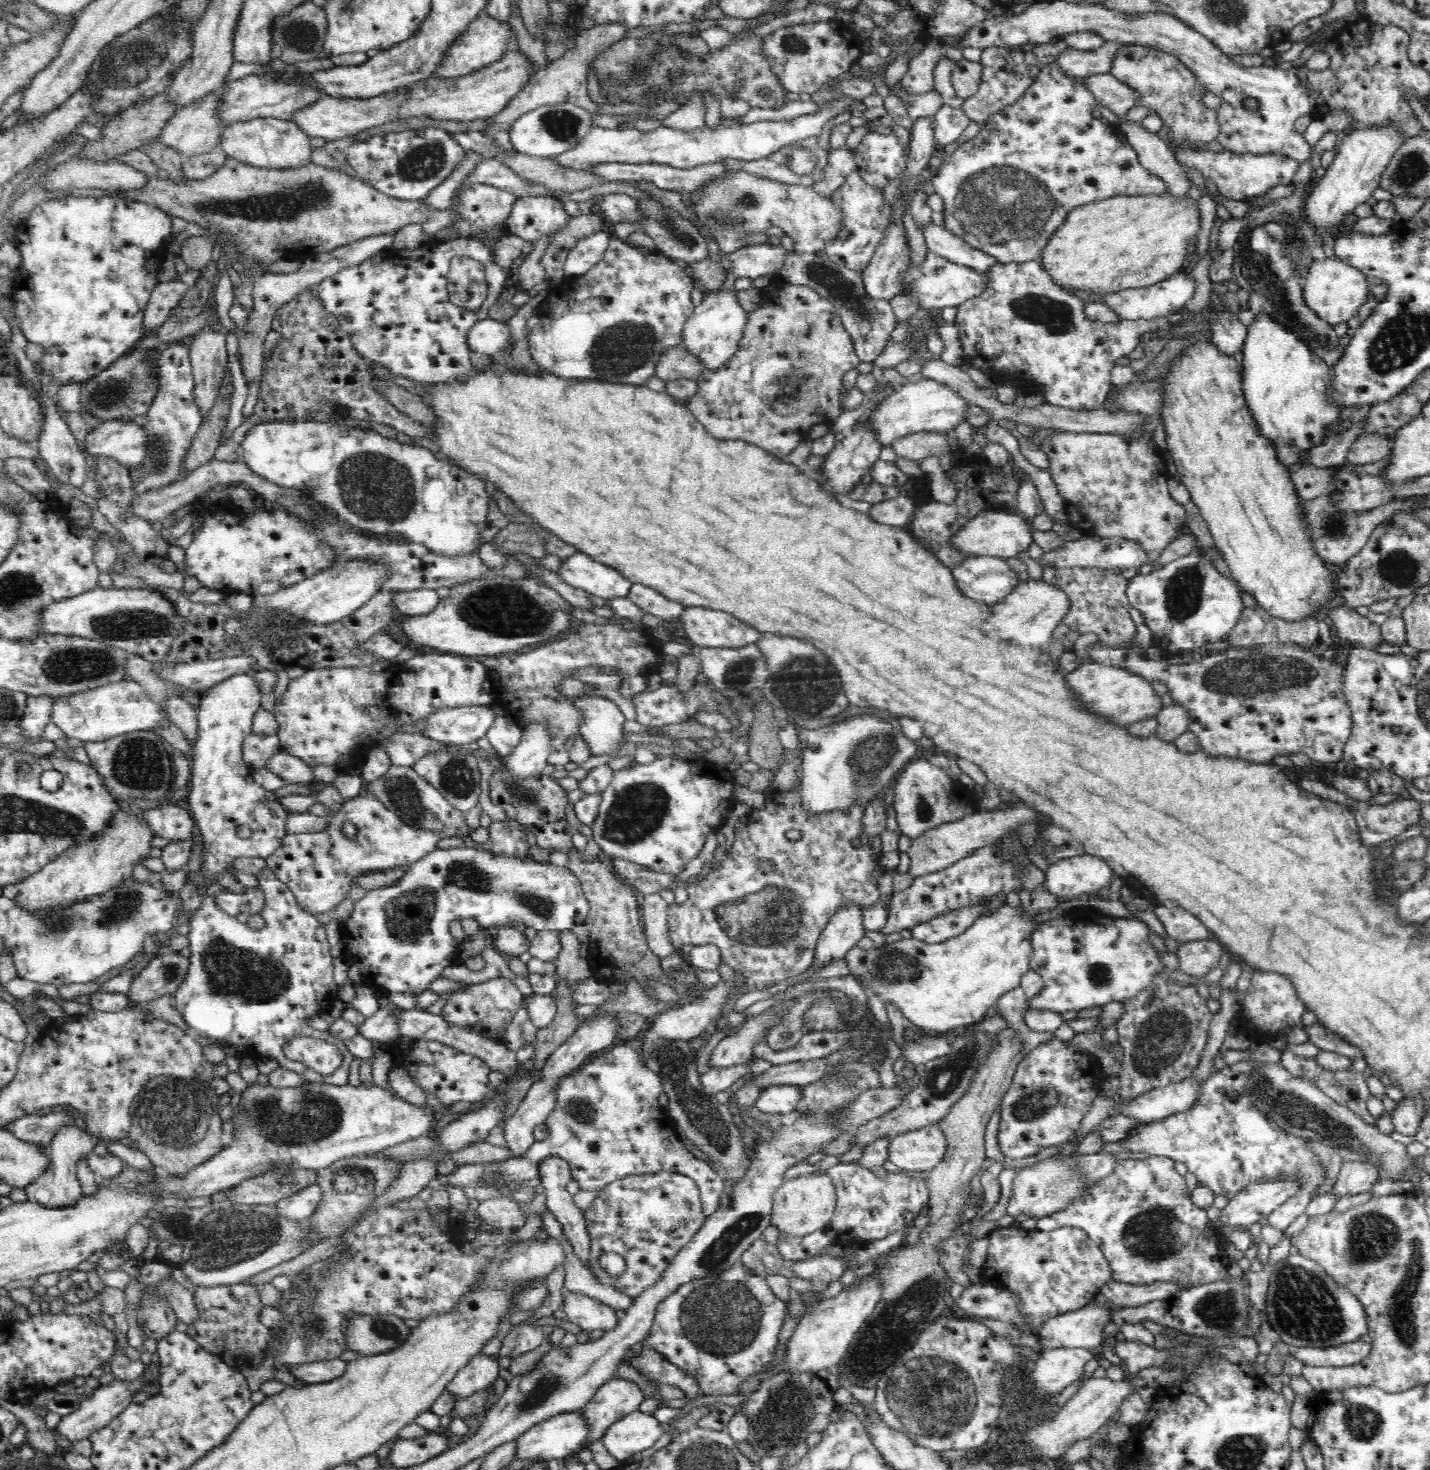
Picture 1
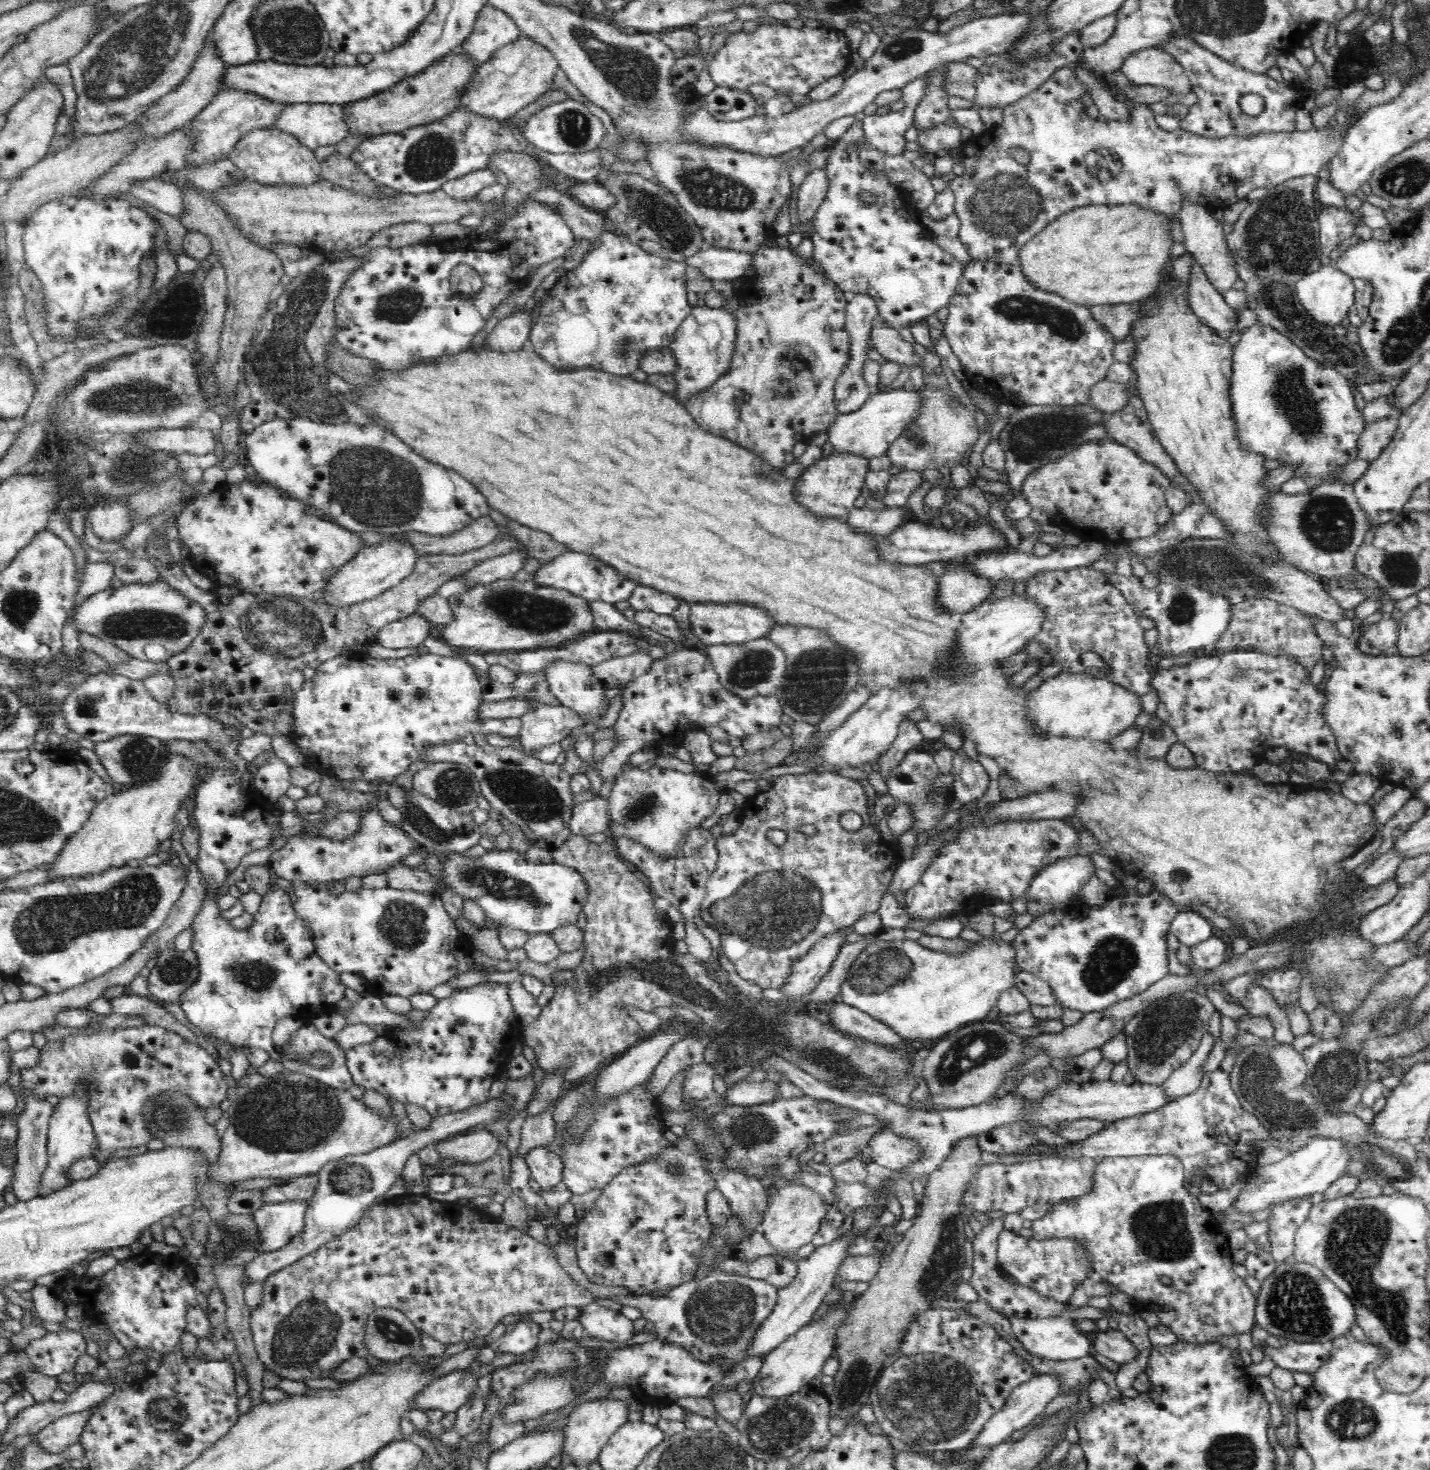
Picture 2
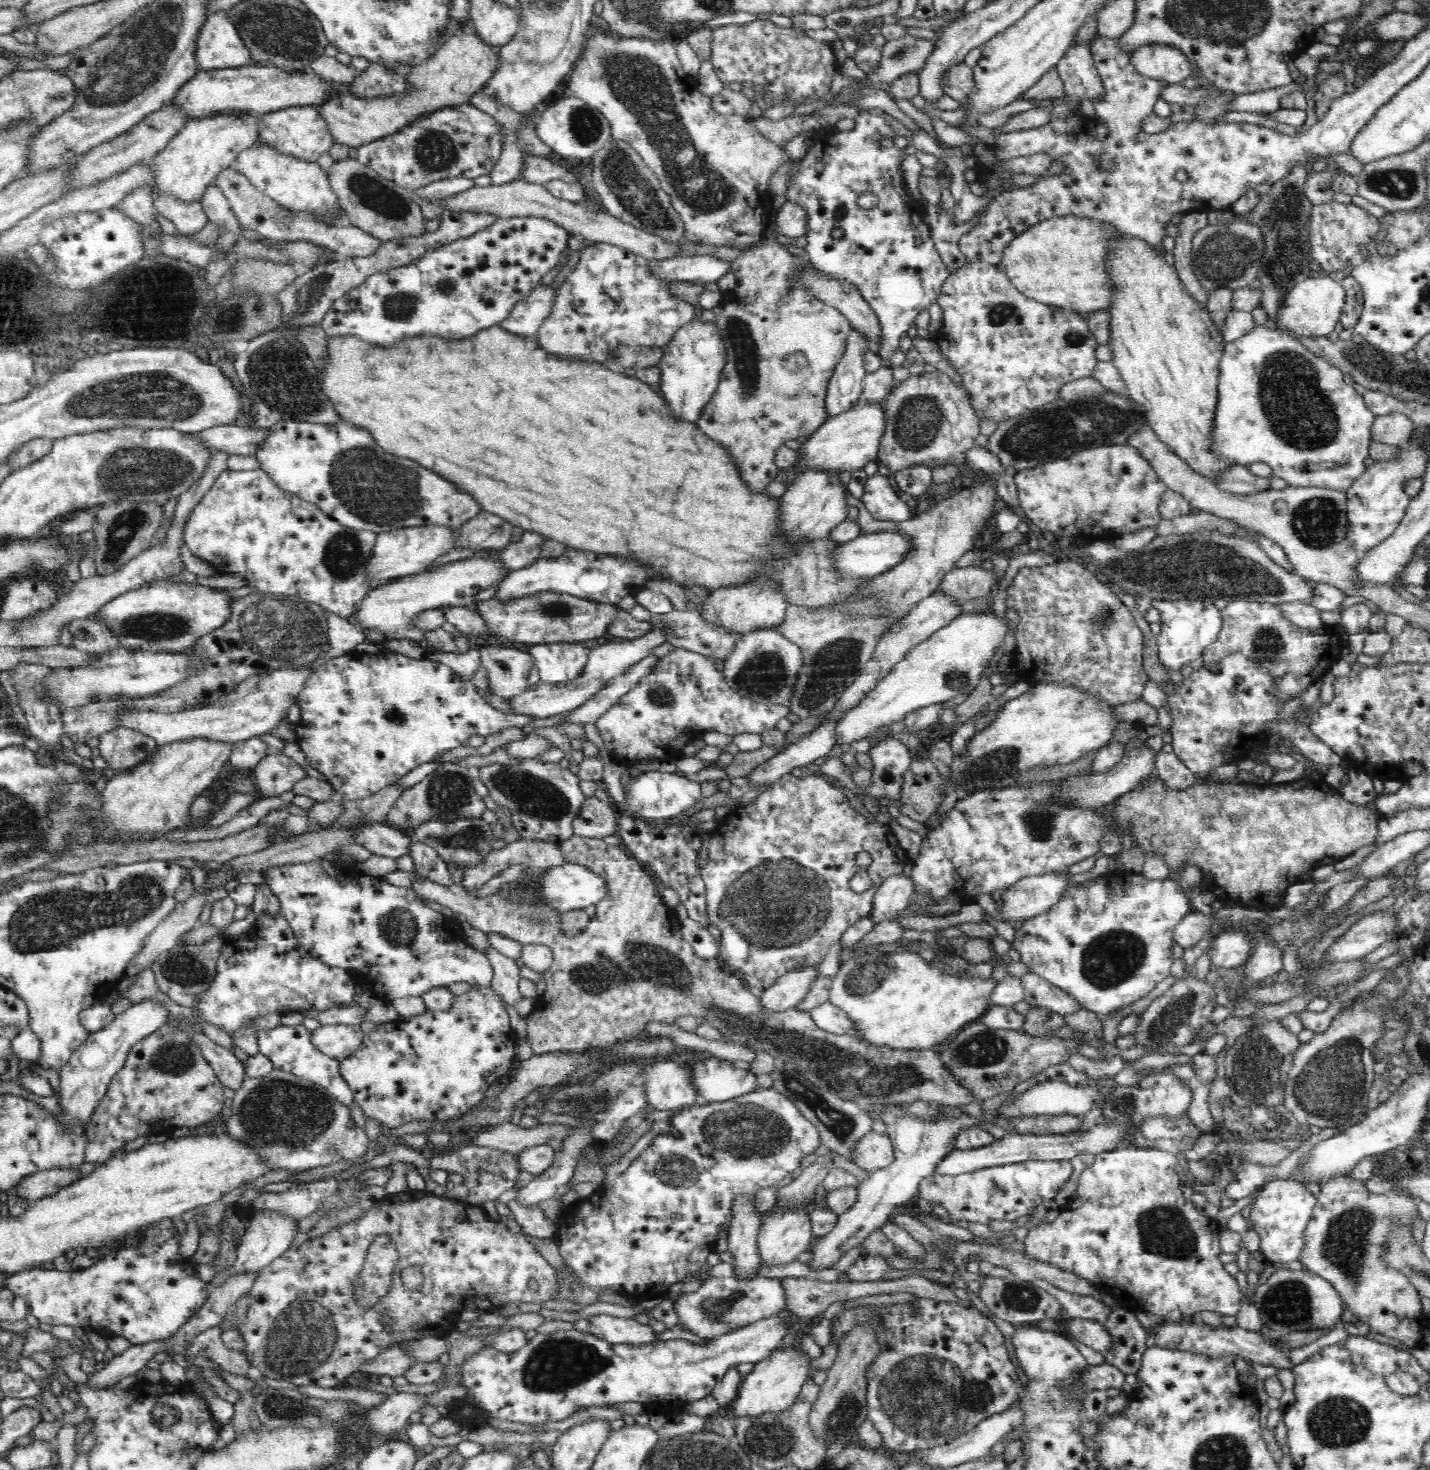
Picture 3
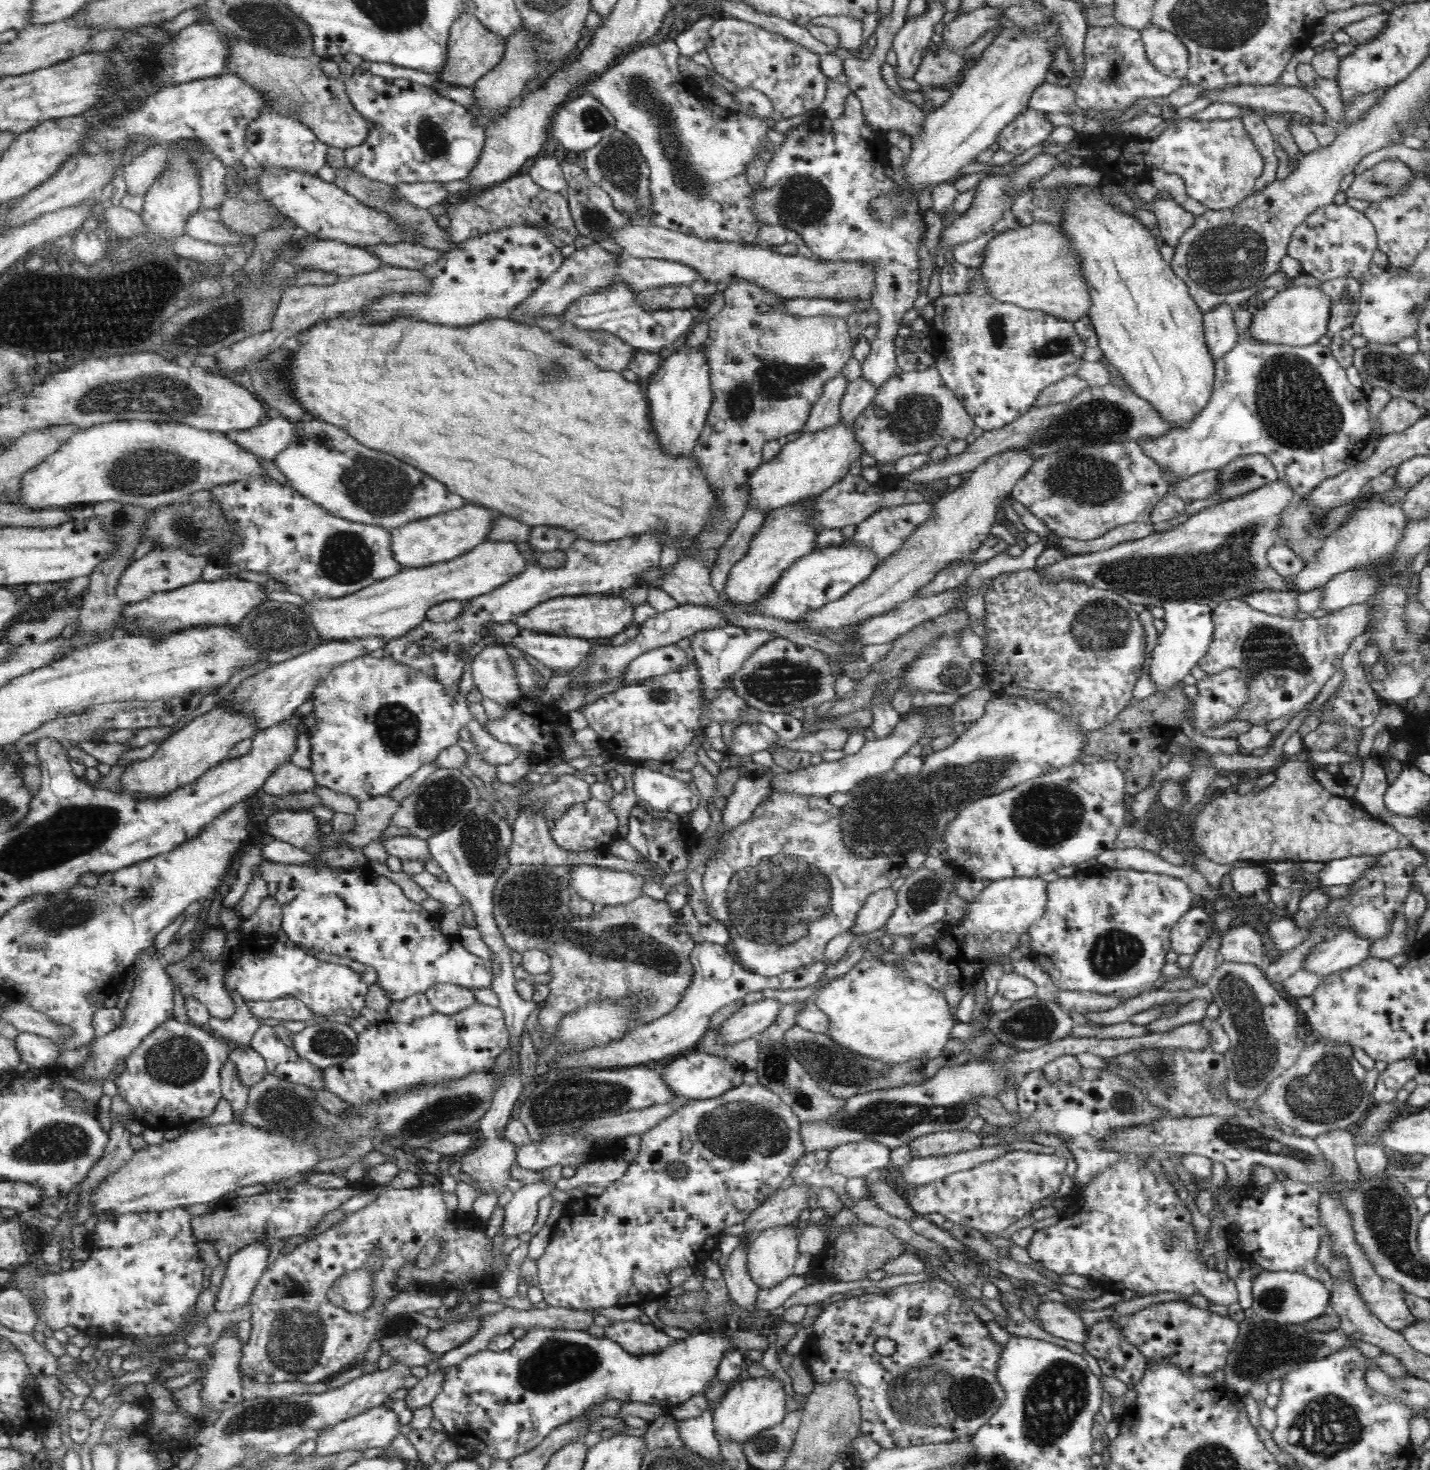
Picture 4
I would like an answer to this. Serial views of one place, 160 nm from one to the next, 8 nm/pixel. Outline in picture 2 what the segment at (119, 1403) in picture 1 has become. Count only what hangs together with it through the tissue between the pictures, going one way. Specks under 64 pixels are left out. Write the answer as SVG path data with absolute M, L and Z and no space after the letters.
M88 1409L60 1416L36 1434L36 1441L45 1452L61 1454L68 1446L81 1440L93 1412L94 1410Z

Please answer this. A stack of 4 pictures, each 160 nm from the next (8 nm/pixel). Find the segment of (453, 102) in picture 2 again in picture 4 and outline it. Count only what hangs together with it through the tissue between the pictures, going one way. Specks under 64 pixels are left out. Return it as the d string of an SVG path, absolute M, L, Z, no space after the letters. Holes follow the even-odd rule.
M463 12L450 27L445 50L446 64L436 73L437 78L445 86L476 86L476 82L500 65L505 54L505 42L503 38L492 34L475 16ZM232 37L231 60L227 72L239 74L254 87L260 87L266 93L268 104L265 110L274 109L279 113L294 115L314 129L318 139L328 146L348 149L366 142L368 134L374 128L372 121L366 119L345 91L345 83L326 77L320 69L319 57L315 60L276 56L271 50L253 46L245 40Z

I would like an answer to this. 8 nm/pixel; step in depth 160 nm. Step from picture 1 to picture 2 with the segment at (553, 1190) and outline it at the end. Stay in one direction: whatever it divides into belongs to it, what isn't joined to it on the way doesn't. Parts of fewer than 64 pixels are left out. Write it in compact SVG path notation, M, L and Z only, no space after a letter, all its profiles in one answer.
M543 1146L532 1148L526 1154L526 1162L531 1171L531 1178L540 1184L544 1192L554 1190L563 1182L564 1163L559 1156Z

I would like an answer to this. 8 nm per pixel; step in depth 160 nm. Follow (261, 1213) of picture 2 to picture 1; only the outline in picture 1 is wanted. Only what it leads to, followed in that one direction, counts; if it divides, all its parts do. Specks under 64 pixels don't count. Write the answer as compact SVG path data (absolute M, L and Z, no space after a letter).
M316 1183L308 1188L303 1188L294 1196L279 1200L275 1205L278 1207L278 1211L282 1212L282 1217L286 1216L299 1221L312 1217L323 1200L324 1189Z

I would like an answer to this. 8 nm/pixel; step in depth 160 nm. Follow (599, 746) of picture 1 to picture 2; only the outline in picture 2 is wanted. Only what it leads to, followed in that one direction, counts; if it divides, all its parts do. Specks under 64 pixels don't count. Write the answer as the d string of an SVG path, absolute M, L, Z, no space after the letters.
M556 662L550 664L545 672L552 695L558 699L562 705L567 706L570 710L578 713L583 720L583 724L596 726L604 720L604 716L608 714L608 706L610 701L607 698L607 690L604 689L600 680L596 680L591 675L592 666L586 664L574 664L572 662Z

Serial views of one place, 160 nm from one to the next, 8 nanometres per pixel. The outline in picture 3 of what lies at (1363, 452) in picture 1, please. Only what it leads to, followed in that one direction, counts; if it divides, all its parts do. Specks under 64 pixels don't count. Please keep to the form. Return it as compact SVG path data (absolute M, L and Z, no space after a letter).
M1400 413L1378 416L1371 428L1372 442L1400 447L1408 444L1414 429L1412 421Z

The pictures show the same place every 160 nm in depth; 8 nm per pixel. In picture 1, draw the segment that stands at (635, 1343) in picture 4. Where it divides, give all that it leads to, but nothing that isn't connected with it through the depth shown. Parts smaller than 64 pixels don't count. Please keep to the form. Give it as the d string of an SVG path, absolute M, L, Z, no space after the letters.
M566 1292L560 1308L565 1312L565 1319L572 1324L578 1324L585 1334L593 1330L603 1330L604 1332L612 1330L619 1321L615 1310L610 1305L584 1293Z

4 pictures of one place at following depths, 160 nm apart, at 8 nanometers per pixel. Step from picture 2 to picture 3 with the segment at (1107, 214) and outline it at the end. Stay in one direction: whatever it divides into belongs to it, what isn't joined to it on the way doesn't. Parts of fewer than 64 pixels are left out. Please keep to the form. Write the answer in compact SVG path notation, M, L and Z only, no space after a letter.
M1068 214L1043 220L1017 236L1004 250L1000 265L1020 292L1044 304L1083 314L1108 309L1116 285L1108 271L1112 244L1122 232L1104 220Z

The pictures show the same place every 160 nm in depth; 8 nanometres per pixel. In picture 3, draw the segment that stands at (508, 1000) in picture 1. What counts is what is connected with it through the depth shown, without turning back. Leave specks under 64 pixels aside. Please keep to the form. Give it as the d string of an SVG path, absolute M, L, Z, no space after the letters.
M491 984L472 985L468 992L454 996L447 1009L424 1011L409 1021L398 1018L378 1024L374 1031L365 1034L364 1042L356 1052L340 1061L340 1073L352 1089L354 1103L362 1108L366 1117L380 1121L387 1129L414 1120L446 1122L480 1104L486 1098L490 1084L507 1075L516 1058L518 1039L502 1000Z

